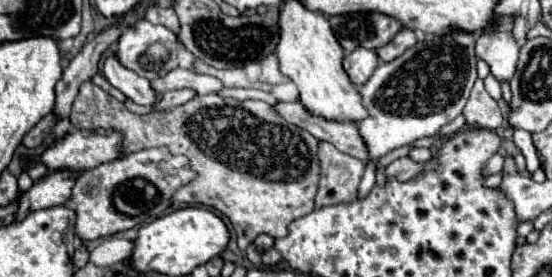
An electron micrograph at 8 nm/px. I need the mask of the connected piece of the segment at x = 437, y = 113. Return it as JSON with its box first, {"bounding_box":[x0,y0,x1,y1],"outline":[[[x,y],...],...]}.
{"bounding_box":[355,31,477,197],"outline":[[[451,31],[441,39],[439,47],[423,47],[423,53],[403,53],[389,63],[381,63],[369,81],[359,87],[363,107],[369,111],[365,119],[355,121],[369,153],[359,185],[361,197],[373,189],[377,161],[383,155],[397,147],[411,145],[421,137],[437,135],[443,125],[451,123],[463,111],[477,79],[475,63],[473,35]]]}

